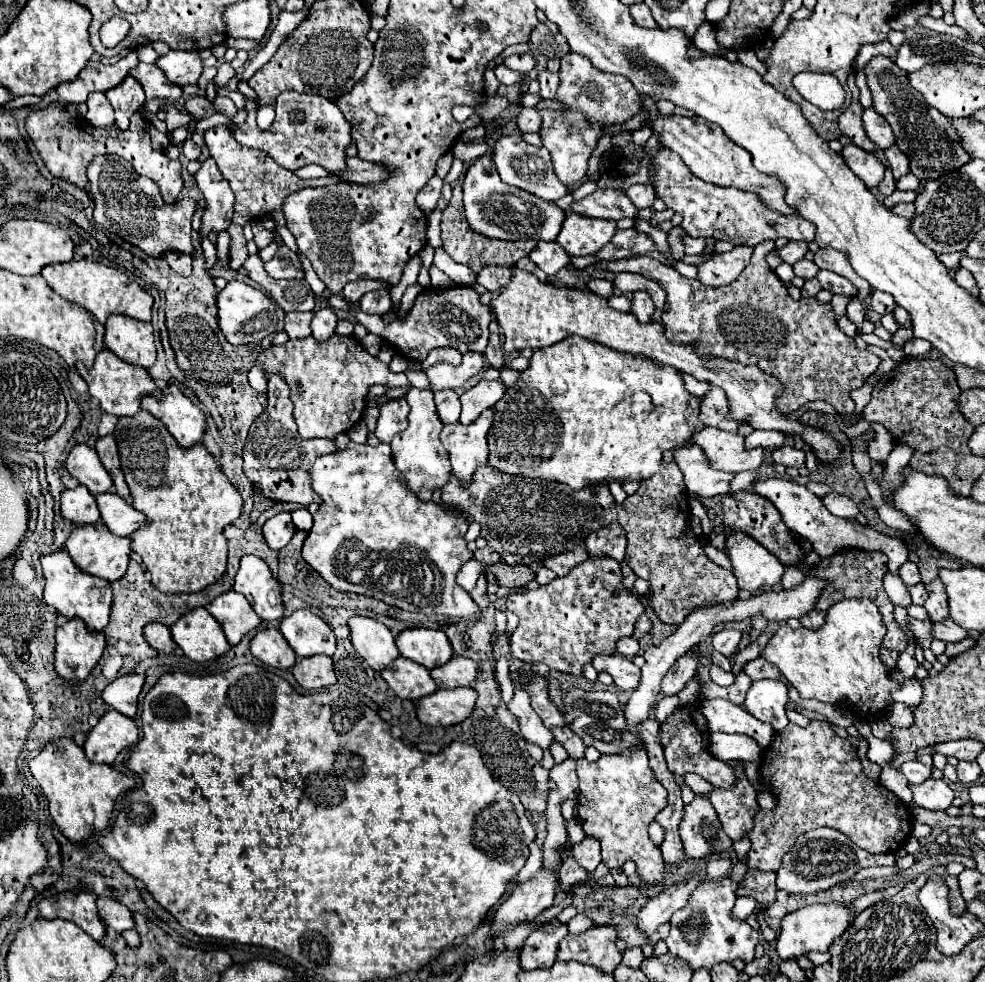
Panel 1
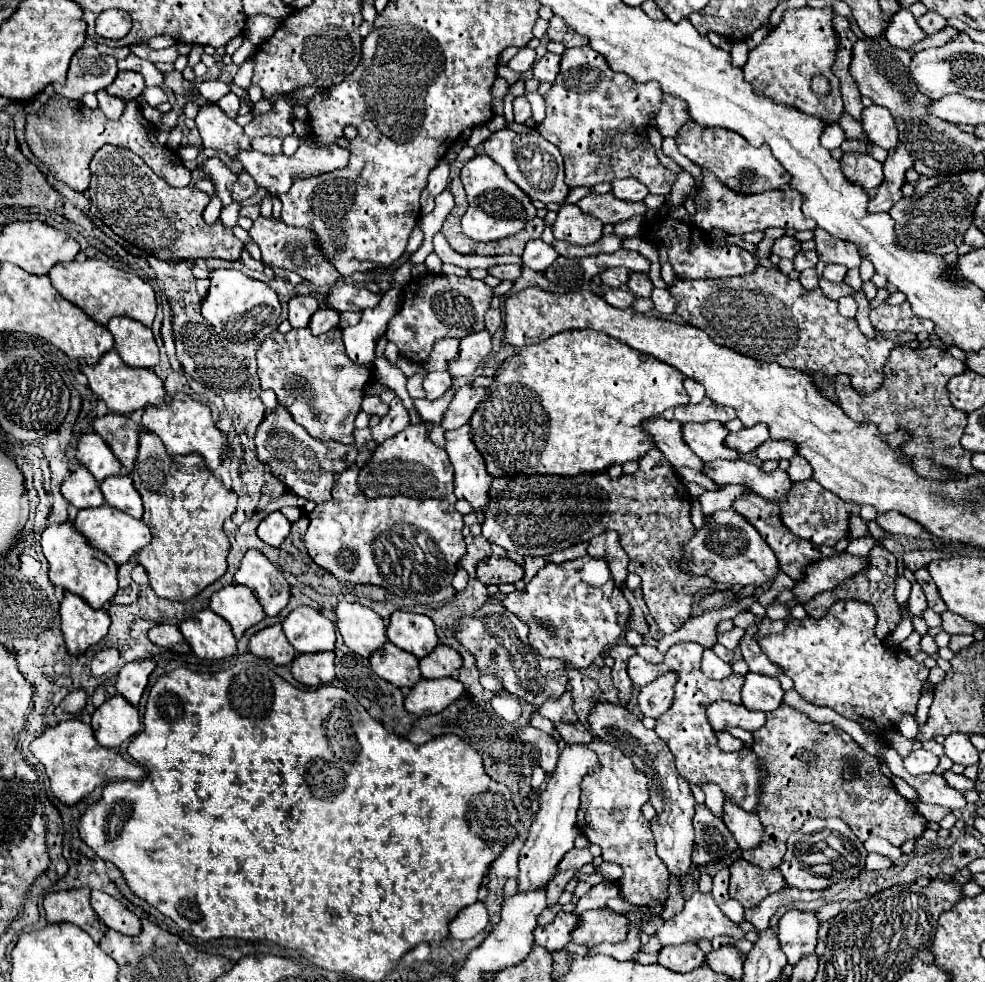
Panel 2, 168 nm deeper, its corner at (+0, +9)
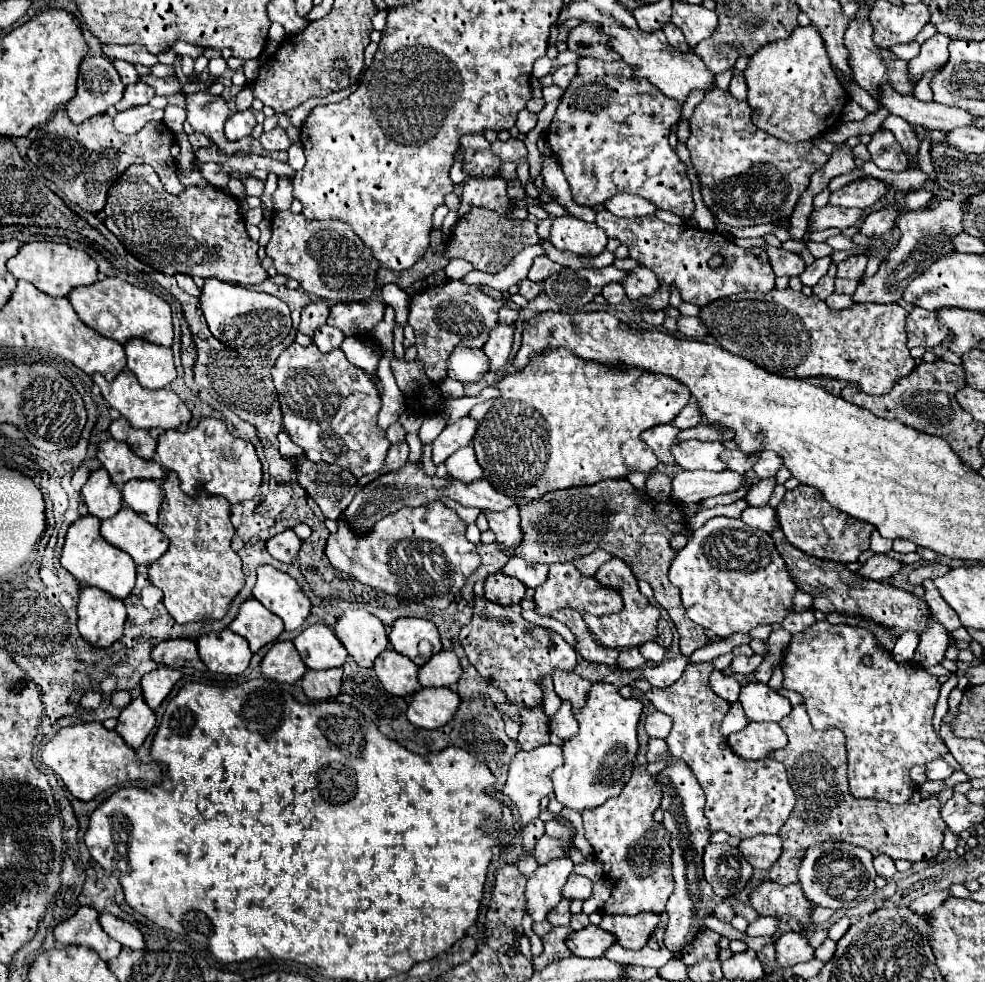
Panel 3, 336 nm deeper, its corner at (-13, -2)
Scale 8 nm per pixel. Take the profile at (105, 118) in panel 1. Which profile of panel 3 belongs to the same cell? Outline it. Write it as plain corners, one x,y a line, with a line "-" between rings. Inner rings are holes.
141,105
141,107
131,107
127,111
119,111
113,117
113,123
115,123
115,129
119,133
133,135
139,129
143,129
145,123
149,123
149,121
161,121
161,119
163,119
163,111
153,109
151,105

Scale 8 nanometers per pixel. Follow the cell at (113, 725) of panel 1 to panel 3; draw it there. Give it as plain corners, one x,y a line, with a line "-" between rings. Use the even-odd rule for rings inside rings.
143,697
133,699
119,715
115,731
131,749
139,749
151,729
155,727
155,713
145,705

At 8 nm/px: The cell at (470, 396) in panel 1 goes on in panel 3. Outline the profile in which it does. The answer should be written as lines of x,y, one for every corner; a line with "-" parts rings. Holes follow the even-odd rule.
469,415
461,417
453,425
447,425
443,433
433,441
433,463
439,465
457,449
469,445
477,433
477,427
479,427
479,421

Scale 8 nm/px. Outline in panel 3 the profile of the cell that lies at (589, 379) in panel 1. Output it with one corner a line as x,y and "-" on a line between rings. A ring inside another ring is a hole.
551,349
545,351
541,355
535,355
529,365
517,373
509,373
503,375
503,379
497,383
501,395
495,399
493,407
489,409
489,413
485,415
485,419
481,421
479,429
477,429
477,437
473,437
473,449
477,455
479,465
483,467
483,475
489,479
489,483
493,483
493,487
497,487
497,491
501,491
507,497
523,497
523,499
537,499
547,491
557,491
557,489
567,489
567,487
575,487
575,485
595,485
603,479
623,479
627,477
631,471
641,471
641,473
651,473
657,467
657,459
653,455
653,451
645,449
645,441
641,439
641,433
661,425
661,423
671,423
681,409
689,403
691,399
691,391
685,383
671,379
669,375
661,375
661,373
651,373
651,371
643,371
639,367
611,367
605,363
597,363
597,361
589,361
589,359
581,359
575,353
569,353
567,349

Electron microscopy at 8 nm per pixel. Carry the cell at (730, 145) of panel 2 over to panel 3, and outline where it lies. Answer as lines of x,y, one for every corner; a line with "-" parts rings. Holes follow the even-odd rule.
715,89
713,93
705,93
704,99
697,105
691,119
689,119
689,124
690,137
689,141
687,141
687,149
689,149
689,153
691,153
691,163
693,163
693,167
695,167
697,173
699,173
703,201
705,201
705,205
707,205
723,223
733,225
733,227
749,227
749,225
773,223
773,221
779,219
779,217
791,215
793,209
795,209
795,205
797,205
799,195
801,195
801,193
807,189
807,185
809,185
809,177
811,177
819,167
823,167
823,165
827,163
827,159
829,159
823,151
811,149
811,143
809,143
809,141
805,141
805,143
785,143
785,141
781,141
781,139
777,139
777,137
773,137
773,135
761,131
761,129
755,127
753,121
751,121
751,109
749,109
748,103
746,101
738,101
733,95
729,95
729,91
721,91
721,89

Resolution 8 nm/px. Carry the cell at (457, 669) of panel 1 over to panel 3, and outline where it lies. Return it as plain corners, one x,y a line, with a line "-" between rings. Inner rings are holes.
441,651
425,667
419,669
421,687
449,687
455,685
463,675
459,657
453,651

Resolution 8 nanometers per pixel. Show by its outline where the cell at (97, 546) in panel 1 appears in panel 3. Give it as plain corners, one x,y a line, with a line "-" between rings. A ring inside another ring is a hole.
123,507
115,517
101,521
101,537
131,555
135,565
151,565
169,547
167,535
129,507

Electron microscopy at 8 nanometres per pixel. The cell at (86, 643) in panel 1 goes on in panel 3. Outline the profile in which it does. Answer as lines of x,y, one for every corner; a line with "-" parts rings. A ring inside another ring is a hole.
81,587
77,613
79,633
91,647
107,649
123,637
123,625
127,617
123,601
109,599
105,591

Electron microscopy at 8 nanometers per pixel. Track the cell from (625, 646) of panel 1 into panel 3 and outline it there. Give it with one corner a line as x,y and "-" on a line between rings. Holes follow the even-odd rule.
655,641
643,643
643,645
639,647
639,651
641,651
641,655
643,655
649,663
655,663
655,665
665,659
665,649
663,649
661,645
657,645

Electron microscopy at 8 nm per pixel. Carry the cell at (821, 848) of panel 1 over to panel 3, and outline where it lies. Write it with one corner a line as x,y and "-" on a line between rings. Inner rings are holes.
833,839
809,847
799,867
799,883
805,897
815,905
829,909
855,907
857,903
867,899
875,891
875,877
877,873
873,867
873,855
867,849

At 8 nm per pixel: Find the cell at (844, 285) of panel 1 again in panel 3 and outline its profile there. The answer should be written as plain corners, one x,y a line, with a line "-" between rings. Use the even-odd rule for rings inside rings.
835,279
835,293
853,295
855,289
857,289
857,281
853,281
853,279

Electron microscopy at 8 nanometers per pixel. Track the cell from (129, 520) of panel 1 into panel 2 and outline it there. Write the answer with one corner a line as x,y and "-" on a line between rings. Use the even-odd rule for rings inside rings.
108,476
102,484
102,494
106,498
106,502
126,514
130,514
132,518
142,518
142,498
136,492
132,478
130,476

